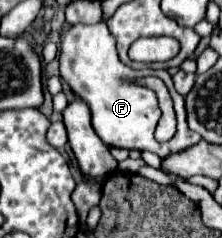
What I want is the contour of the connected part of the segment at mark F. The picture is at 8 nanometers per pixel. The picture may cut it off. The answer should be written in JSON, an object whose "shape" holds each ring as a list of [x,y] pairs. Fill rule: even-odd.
{"shape":[[[65,24],[63,32],[61,32],[61,50],[59,50],[59,66],[61,66],[61,78],[69,84],[69,88],[89,106],[91,110],[91,122],[93,122],[93,128],[95,132],[99,134],[99,138],[111,148],[111,146],[117,146],[117,148],[127,148],[127,150],[149,150],[149,152],[155,152],[157,156],[167,156],[167,154],[173,154],[173,152],[179,152],[179,150],[185,150],[193,144],[197,144],[201,140],[199,134],[191,132],[189,126],[187,126],[187,120],[185,120],[185,98],[181,94],[177,94],[177,90],[173,88],[173,84],[169,86],[169,82],[165,80],[165,76],[159,76],[159,74],[153,74],[153,72],[137,72],[129,66],[125,66],[119,56],[117,56],[117,50],[115,50],[115,40],[113,36],[109,34],[107,30],[107,24]],[[139,76],[159,76],[165,86],[169,88],[169,94],[173,98],[173,108],[175,108],[175,114],[177,114],[177,132],[175,136],[169,140],[169,142],[155,142],[153,138],[153,130],[157,126],[157,120],[161,116],[161,110],[159,110],[159,102],[157,102],[157,96],[151,88],[141,88],[141,86],[133,86],[133,84],[127,84],[125,80],[129,78],[139,78]]]}

